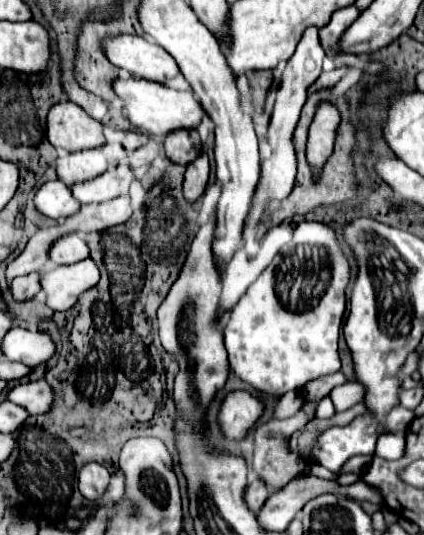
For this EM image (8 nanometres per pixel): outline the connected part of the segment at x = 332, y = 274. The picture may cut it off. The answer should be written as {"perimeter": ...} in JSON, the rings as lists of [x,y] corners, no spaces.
{"perimeter":[[[317,221],[299,223],[293,239],[275,255],[269,267],[249,285],[239,303],[229,311],[223,339],[235,377],[251,385],[259,395],[279,399],[289,391],[301,391],[313,379],[341,371],[337,341],[345,313],[345,287],[349,283],[351,265],[351,255],[347,255],[331,227]]]}

